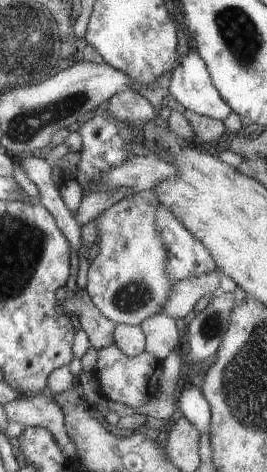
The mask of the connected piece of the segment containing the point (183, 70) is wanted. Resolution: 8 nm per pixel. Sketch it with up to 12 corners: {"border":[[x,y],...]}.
{"border":[[192,46],[168,90],[186,109],[222,122],[232,112]]}

